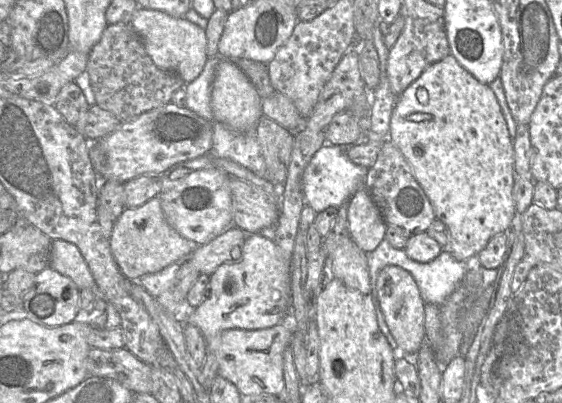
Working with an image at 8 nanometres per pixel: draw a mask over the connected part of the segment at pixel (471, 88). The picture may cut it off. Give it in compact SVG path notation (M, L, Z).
M449 54L442 60L428 66L422 74L397 97L393 108L388 139L398 147L412 172L428 197L436 219L442 221L448 228L448 250L451 255L461 262L473 262L478 253L487 245L489 240L498 234L506 234L516 213L513 199L515 180L514 148L509 136L508 128L497 98L489 85L479 82L472 74L465 70L453 55Z

